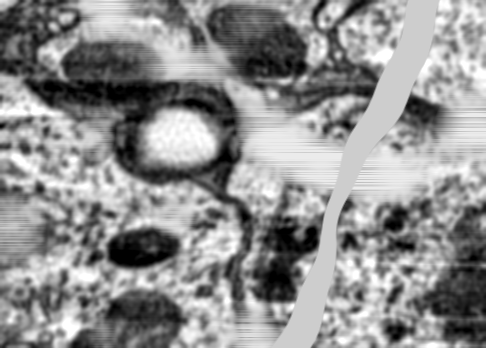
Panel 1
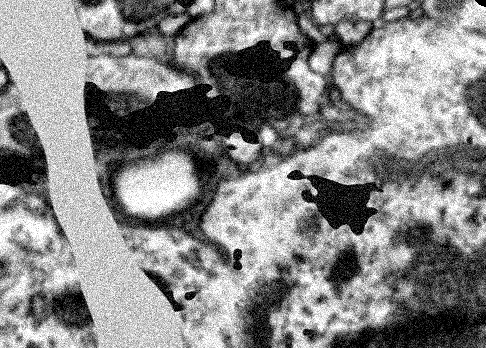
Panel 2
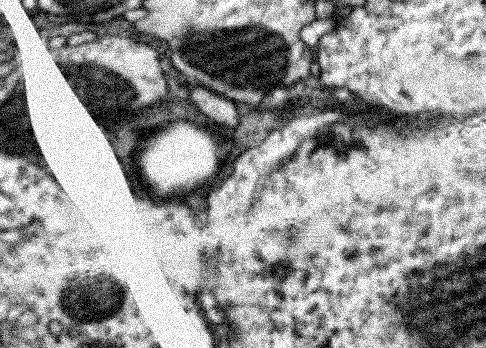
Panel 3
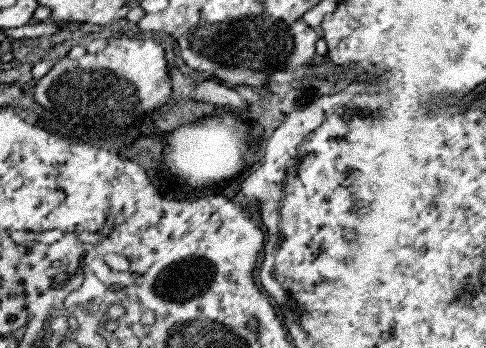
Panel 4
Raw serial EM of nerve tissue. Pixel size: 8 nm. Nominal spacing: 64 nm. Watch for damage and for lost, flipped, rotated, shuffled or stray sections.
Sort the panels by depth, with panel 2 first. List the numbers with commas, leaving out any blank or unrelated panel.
2, 1, 3, 4

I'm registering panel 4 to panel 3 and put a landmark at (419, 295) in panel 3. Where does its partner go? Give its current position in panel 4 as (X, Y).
(472, 273)

